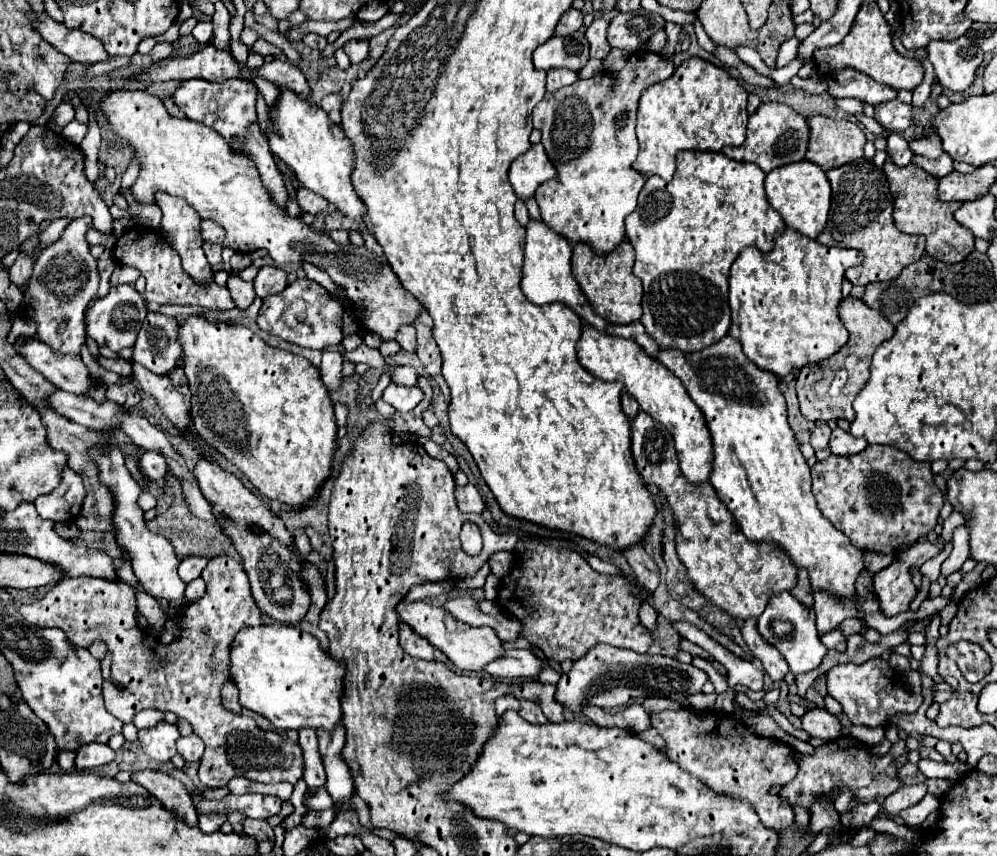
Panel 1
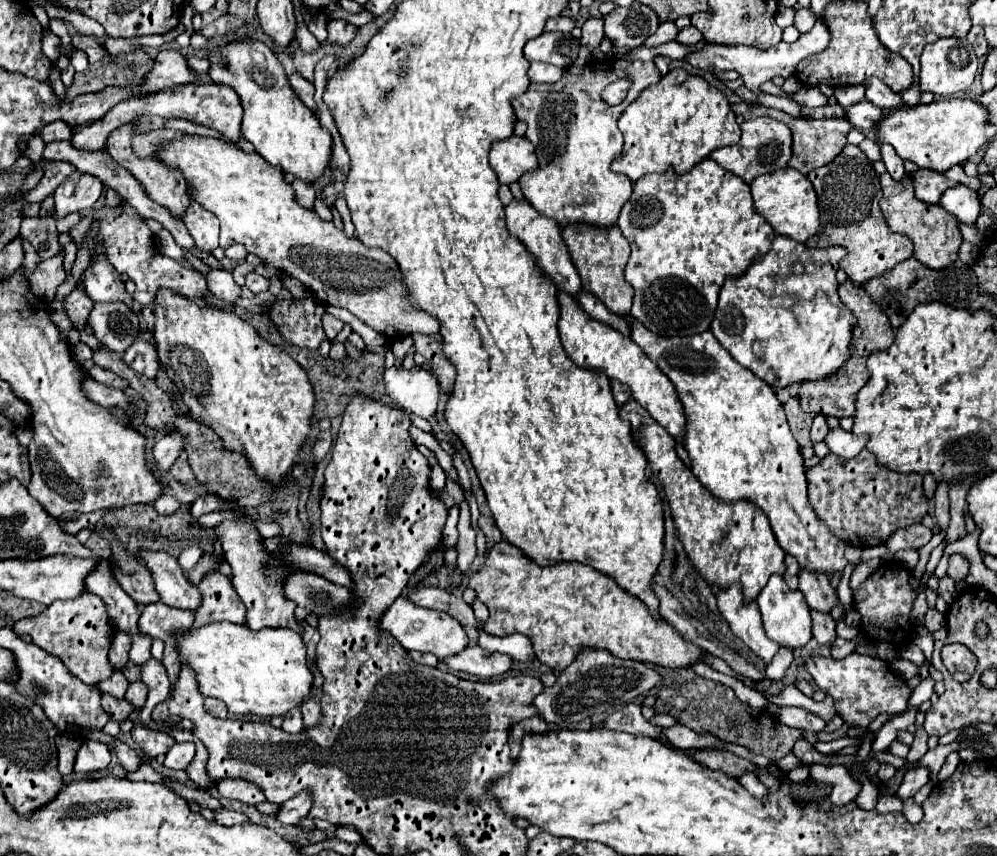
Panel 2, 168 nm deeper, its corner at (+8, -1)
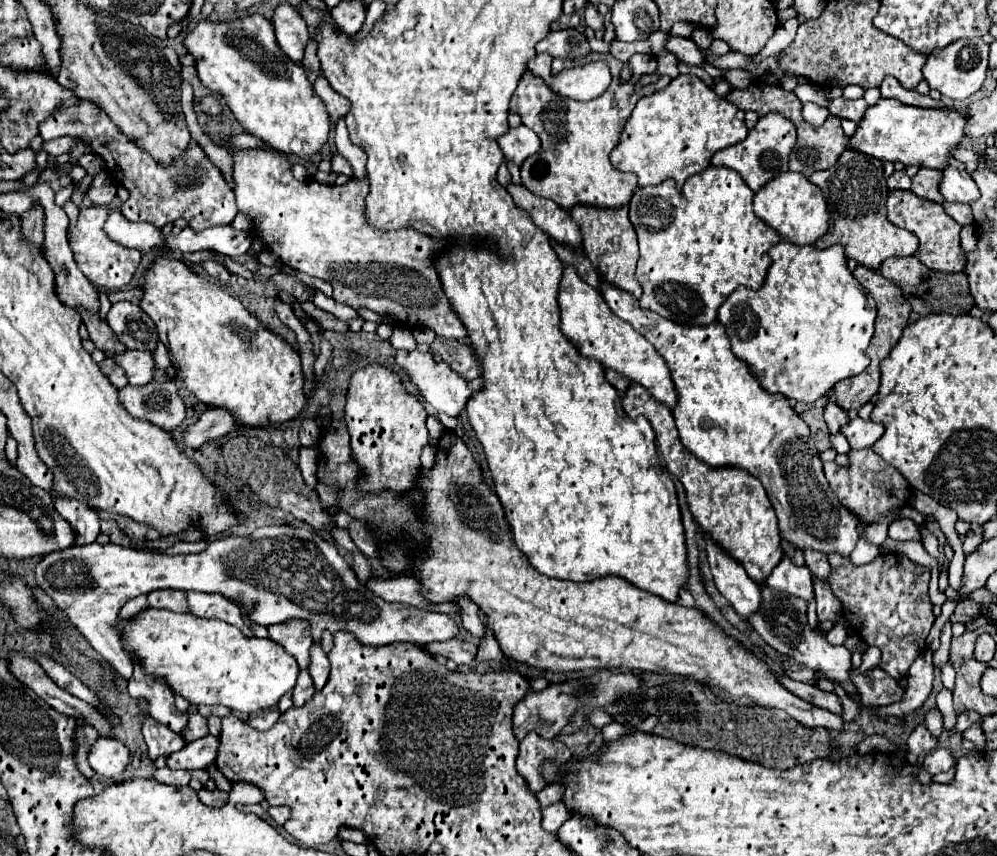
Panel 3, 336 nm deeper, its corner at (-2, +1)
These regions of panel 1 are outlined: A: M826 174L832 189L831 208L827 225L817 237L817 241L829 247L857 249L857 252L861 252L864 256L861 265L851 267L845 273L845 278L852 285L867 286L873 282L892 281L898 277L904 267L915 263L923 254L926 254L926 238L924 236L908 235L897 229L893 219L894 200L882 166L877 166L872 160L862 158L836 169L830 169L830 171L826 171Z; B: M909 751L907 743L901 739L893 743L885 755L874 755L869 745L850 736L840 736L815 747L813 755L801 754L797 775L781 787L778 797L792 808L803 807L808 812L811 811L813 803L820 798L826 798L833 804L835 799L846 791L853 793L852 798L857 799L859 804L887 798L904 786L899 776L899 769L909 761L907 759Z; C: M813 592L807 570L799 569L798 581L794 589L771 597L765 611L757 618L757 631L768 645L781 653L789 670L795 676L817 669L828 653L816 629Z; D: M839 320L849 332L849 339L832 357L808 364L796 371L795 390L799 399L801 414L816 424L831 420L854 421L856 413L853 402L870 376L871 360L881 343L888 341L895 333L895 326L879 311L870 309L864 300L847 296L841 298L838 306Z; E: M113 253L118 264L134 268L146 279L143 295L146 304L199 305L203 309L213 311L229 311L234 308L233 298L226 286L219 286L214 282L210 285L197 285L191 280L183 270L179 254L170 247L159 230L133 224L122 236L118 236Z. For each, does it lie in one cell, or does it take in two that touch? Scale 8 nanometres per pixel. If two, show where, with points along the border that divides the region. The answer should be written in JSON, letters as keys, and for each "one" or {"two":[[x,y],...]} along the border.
{"A":"one","B":"one","C":{"two":[[790,594],[806,606],[812,608]]},"D":"one","E":"one"}

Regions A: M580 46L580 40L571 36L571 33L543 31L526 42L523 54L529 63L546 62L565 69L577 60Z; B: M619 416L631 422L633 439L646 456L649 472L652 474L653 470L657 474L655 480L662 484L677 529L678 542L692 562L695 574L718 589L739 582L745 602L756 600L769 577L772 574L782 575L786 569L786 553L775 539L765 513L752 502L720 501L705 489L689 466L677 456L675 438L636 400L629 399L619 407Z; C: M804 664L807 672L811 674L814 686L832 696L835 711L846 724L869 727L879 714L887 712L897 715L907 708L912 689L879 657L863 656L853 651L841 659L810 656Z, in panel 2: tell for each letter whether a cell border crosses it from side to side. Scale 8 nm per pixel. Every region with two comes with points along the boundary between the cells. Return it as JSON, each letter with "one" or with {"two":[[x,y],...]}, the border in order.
{"A":"one","B":"one","C":"one"}

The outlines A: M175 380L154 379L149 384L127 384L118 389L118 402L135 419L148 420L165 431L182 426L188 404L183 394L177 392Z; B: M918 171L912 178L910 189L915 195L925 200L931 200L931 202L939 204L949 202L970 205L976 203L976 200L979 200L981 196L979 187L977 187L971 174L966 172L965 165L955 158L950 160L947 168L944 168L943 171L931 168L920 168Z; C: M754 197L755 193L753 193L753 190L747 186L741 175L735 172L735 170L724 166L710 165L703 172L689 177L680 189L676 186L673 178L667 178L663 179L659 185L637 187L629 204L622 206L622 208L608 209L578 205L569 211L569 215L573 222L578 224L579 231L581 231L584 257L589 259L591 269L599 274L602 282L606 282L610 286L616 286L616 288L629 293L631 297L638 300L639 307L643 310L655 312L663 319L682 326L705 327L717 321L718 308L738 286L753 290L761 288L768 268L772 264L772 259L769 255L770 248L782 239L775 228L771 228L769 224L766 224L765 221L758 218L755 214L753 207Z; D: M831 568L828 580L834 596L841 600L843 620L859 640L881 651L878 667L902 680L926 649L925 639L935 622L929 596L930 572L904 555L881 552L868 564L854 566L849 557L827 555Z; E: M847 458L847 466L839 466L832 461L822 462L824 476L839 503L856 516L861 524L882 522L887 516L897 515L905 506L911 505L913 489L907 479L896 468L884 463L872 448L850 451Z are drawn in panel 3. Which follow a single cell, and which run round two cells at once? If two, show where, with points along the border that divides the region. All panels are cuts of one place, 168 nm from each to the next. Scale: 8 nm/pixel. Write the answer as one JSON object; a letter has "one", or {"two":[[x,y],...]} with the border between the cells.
{"A":"one","B":{"two":[[942,171],[939,191],[944,201]]},"C":{"two":[[628,205],[627,216],[639,249],[635,264],[635,277],[641,287],[638,301]]},"D":"one","E":"one"}

